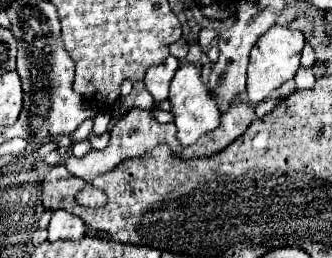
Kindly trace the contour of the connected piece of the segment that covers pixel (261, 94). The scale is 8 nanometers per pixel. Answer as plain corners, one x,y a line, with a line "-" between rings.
273,26
267,34
263,34
253,50
251,50
251,60
247,66
247,96
251,102
261,102
269,96
269,92
273,92
275,88
279,88
281,84
285,84
287,80
295,78
295,72
299,68
301,62
301,50
305,44
305,36
299,30
289,30
285,26

